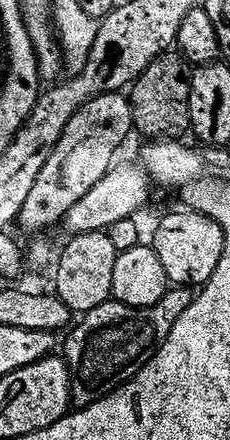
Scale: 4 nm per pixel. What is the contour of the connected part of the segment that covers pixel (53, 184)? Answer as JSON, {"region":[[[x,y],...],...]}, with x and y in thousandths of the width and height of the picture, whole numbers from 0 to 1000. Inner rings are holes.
{"region":[[[535,209],[443,214],[352,245],[296,284],[209,375],[165,398],[157,423],[87,480],[78,511],[139,530],[217,518],[257,493],[291,495],[396,427],[465,398],[496,373],[504,336],[552,316],[574,275],[583,284],[574,239],[539,220]]]}

